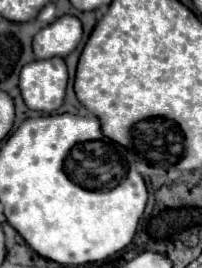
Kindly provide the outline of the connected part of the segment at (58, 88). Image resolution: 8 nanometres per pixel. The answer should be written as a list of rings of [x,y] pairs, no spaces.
[[[64,58],[34,60],[20,72],[20,92],[30,110],[54,112],[62,106],[68,84]]]

